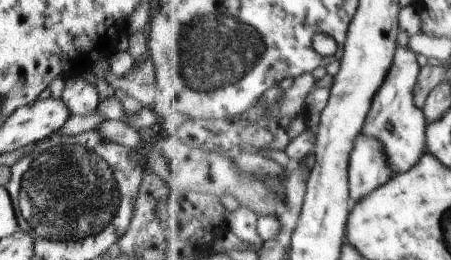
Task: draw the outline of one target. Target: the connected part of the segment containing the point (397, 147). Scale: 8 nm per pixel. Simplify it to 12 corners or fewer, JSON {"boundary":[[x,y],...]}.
{"boundary":[[399,46],[364,130],[394,173],[430,154],[418,54]]}

